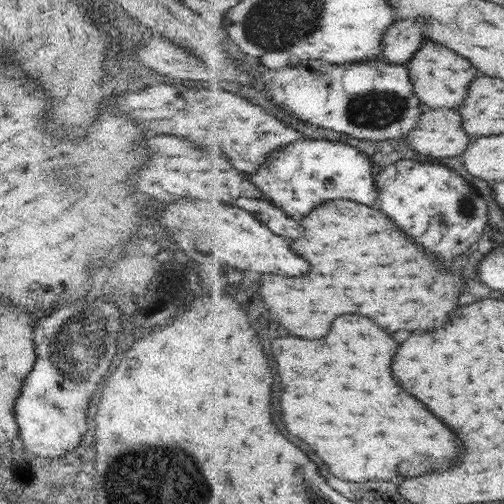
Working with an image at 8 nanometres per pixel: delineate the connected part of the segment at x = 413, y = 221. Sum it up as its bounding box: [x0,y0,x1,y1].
[377,160,486,266]

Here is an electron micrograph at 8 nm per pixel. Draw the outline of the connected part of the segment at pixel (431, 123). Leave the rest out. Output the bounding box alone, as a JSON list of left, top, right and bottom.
[405,108,474,158]

